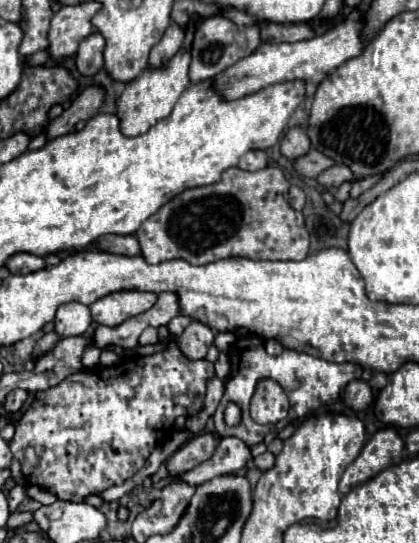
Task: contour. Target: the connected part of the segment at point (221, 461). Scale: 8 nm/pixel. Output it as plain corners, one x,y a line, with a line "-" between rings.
224,437
220,441
216,453
208,461
200,463
196,469
190,469
188,473
182,473
180,477
166,477
166,479
158,481
154,487
162,489
174,481
184,481
188,485
200,485
204,481
210,481
216,475
240,471
250,457
252,457
250,449
244,445
244,441
240,441
236,437

